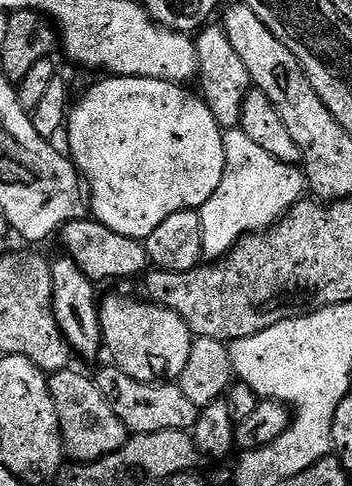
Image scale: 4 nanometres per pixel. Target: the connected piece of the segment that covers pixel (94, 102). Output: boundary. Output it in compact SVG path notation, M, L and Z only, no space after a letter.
M111 76L103 78L100 84L95 84L83 97L74 101L73 107L67 117L65 137L71 147L70 159L79 171L82 183L89 193L89 212L94 219L99 220L109 230L117 230L117 234L125 234L134 240L147 241L149 234L169 218L169 214L190 212L198 210L209 198L213 198L213 190L221 186L221 174L225 170L225 146L223 145L224 129L219 127L217 118L209 112L209 106L202 95L190 92L190 87L174 84L172 80L154 80L153 78L137 78L136 76Z

